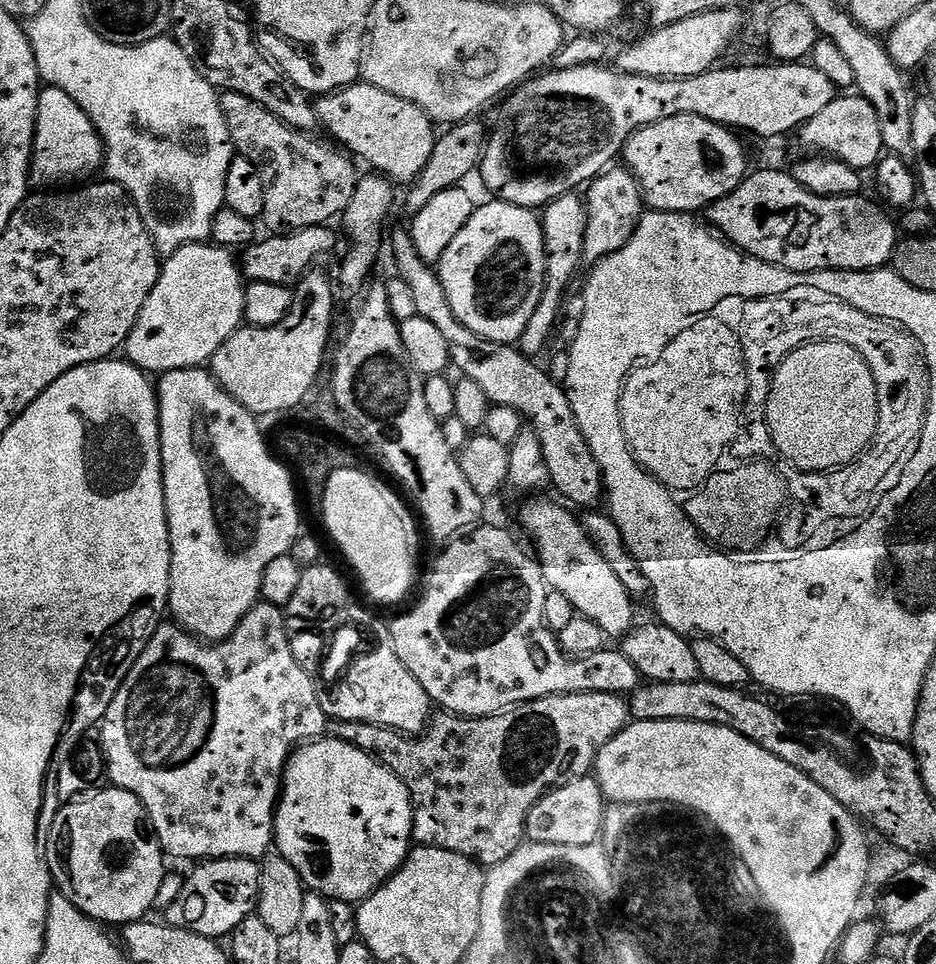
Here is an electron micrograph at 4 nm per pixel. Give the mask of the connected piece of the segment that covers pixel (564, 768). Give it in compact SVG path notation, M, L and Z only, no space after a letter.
M565 692L563 696L543 696L537 700L527 700L524 704L518 704L500 713L499 716L455 716L453 712L437 711L429 719L427 728L415 738L405 736L402 732L394 732L390 728L380 728L376 724L346 724L339 725L339 739L349 740L363 752L370 752L380 763L398 777L406 786L406 790L412 799L412 839L417 845L426 848L441 848L454 854L468 856L481 866L491 866L506 862L514 850L525 843L528 830L528 815L532 807L541 800L546 793L553 788L570 780L576 780L580 776L587 776L593 771L596 755L600 753L600 747L610 742L630 723L628 700L624 696L615 696L609 692Z

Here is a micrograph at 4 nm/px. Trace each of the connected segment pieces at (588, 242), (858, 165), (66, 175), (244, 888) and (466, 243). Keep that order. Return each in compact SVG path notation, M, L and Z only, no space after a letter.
M612 166L601 172L586 188L588 221L584 235L583 263L588 266L597 264L610 254L622 250L622 246L626 246L626 242L630 242L636 224L646 208L644 198L640 195L638 182L632 177L631 172L627 167L616 167Z
M859 94L837 96L834 102L826 106L817 117L799 129L799 136L801 146L810 151L807 153L823 154L841 160L859 172L865 171L864 168L875 167L884 152L878 114L875 113L874 106Z
M45 87L40 94L38 102L38 114L36 115L36 137L32 143L32 170L30 180L33 185L37 184L37 189L44 190L49 186L76 186L81 182L88 182L93 179L92 176L97 171L101 171L104 163L104 143L100 140L100 132L90 122L90 118L66 94L57 88Z
M225 858L197 863L168 908L167 923L213 938L231 937L234 929L247 916L257 911L260 903L260 865L254 860Z
M499 198L493 199L491 202L493 204L481 203L470 218L470 222L466 222L466 226L462 226L462 230L458 230L458 238L454 238L454 242L450 242L450 246L446 246L446 254L442 254L438 265L438 275L446 290L446 298L450 298L450 310L454 310L458 322L462 322L462 326L466 326L471 332L482 338L493 340L496 344L515 345L526 330L526 322L530 322L530 314L534 314L534 306L538 306L538 302L542 298L544 289L544 225L541 217L533 209L514 206Z

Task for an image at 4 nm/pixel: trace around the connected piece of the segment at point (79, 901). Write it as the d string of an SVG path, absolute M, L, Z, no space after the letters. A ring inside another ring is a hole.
M97 787L79 798L69 799L57 812L48 835L48 869L53 885L82 915L104 926L123 926L145 919L155 906L164 884L166 853L140 799L130 790L107 787Z

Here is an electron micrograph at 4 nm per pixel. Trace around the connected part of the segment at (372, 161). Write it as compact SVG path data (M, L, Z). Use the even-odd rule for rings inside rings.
M357 82L319 97L315 105L319 127L325 128L341 149L347 150L357 161L365 160L372 167L369 169L397 185L408 186L415 182L434 154L438 132L433 120L414 106L414 102L378 90L378 86Z

